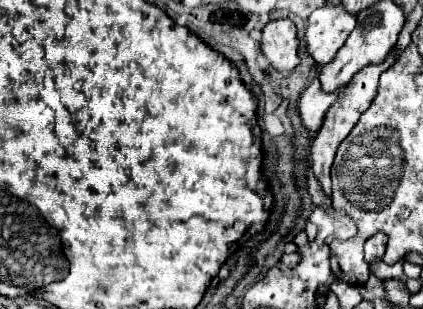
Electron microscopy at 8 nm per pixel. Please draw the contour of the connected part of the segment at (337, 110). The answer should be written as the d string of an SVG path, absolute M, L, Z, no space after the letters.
M391 50L387 54L387 58L381 62L381 64L375 64L375 66L367 66L363 68L361 72L357 72L351 82L343 88L343 92L339 94L337 102L327 110L325 118L323 118L323 124L317 132L317 136L313 138L313 144L311 144L311 170L313 174L317 176L317 180L321 182L323 186L323 192L329 196L331 192L331 178L329 178L329 168L333 164L333 158L335 158L335 152L337 152L337 146L341 144L341 140L347 138L347 134L353 130L353 126L357 124L359 116L365 112L369 100L373 100L373 92L377 92L377 84L379 84L379 76L381 72L389 70L393 64L397 62L397 54Z

